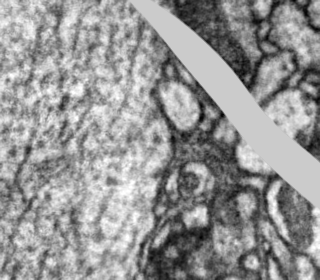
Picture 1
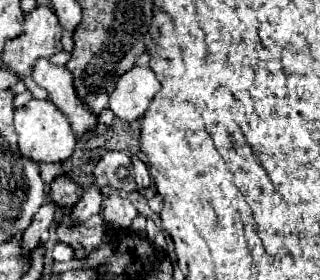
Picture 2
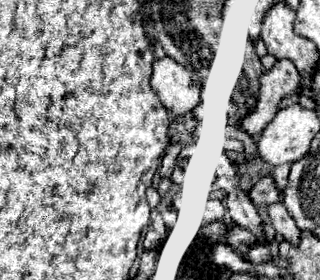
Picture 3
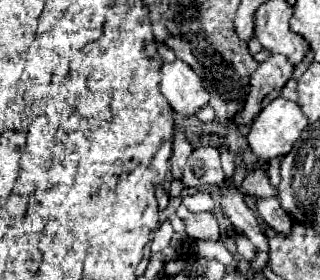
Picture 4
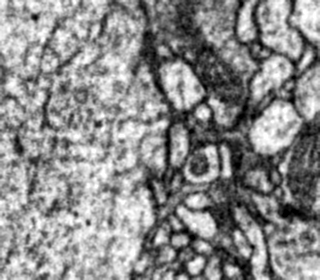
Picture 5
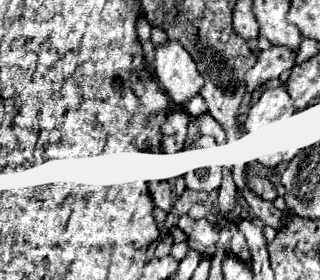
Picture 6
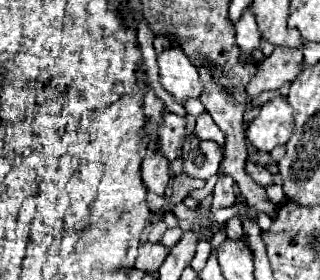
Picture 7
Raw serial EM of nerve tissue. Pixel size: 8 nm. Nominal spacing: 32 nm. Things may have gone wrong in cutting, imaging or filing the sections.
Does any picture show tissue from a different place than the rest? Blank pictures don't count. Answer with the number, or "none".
none

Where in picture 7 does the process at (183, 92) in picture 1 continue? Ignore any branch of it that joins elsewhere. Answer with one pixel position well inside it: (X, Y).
(177, 74)

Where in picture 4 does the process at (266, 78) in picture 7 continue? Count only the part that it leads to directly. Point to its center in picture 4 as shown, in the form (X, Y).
(273, 75)

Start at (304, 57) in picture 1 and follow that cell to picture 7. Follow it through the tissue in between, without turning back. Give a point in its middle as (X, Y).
(271, 7)

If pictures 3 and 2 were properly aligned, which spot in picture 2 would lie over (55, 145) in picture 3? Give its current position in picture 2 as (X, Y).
(257, 148)

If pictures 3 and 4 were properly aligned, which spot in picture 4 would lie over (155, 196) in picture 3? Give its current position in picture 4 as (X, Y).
(165, 201)

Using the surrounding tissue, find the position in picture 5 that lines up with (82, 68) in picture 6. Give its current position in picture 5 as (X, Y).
(84, 74)

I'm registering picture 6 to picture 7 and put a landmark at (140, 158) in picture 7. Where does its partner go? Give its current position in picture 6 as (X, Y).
(137, 147)

